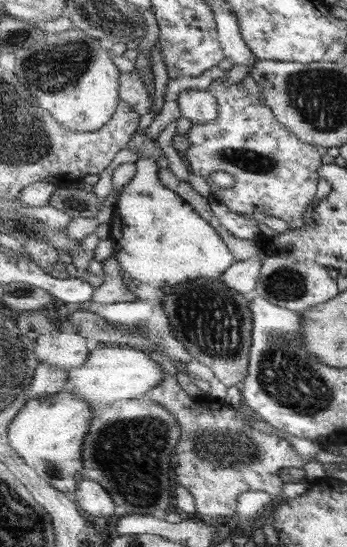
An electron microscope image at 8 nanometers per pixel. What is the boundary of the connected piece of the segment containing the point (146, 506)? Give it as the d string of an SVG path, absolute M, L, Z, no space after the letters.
M97 345L92 348L88 361L82 367L68 370L68 387L72 393L78 393L84 401L88 401L90 409L94 411L94 418L90 430L84 438L84 475L88 479L99 482L112 497L116 506L126 509L128 514L141 514L163 517L170 508L172 501L174 481L174 466L176 446L180 444L182 429L166 407L152 399L142 396L150 389L156 388L162 380L164 373L156 361L152 361L146 351L134 349L130 346L104 346Z

